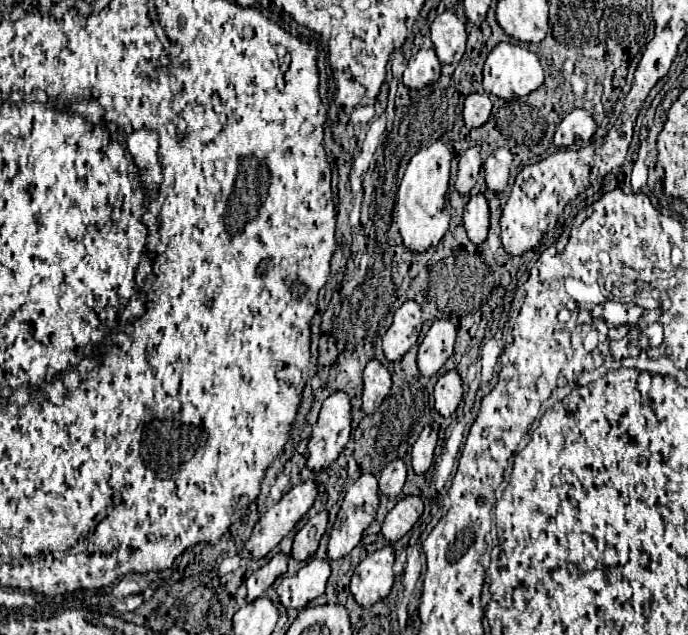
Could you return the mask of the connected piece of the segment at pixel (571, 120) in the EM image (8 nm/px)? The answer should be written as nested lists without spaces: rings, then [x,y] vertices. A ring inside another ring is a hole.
[[[577,108],[577,110],[569,112],[563,118],[563,122],[557,126],[555,146],[567,148],[575,142],[575,138],[581,138],[583,142],[589,142],[591,136],[595,134],[595,130],[597,130],[597,124],[593,120],[593,114],[583,110],[583,108]]]

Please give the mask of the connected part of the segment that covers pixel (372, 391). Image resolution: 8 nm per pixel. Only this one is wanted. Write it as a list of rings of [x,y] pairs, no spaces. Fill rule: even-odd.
[[[373,358],[367,362],[363,370],[363,382],[365,382],[365,388],[361,396],[363,400],[361,410],[367,414],[373,414],[391,390],[391,374],[379,360]]]

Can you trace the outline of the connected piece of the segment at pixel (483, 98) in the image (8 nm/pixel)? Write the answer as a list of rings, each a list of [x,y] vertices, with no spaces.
[[[469,94],[465,98],[465,108],[463,108],[463,118],[465,118],[465,126],[477,128],[483,126],[489,120],[493,102],[489,100],[487,94]]]

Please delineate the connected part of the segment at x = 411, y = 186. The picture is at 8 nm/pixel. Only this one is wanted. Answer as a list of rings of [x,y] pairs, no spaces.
[[[443,142],[431,144],[427,150],[419,150],[401,180],[397,192],[397,226],[403,236],[403,242],[417,252],[423,252],[443,238],[451,220],[451,204],[447,202],[451,176],[451,150]]]

